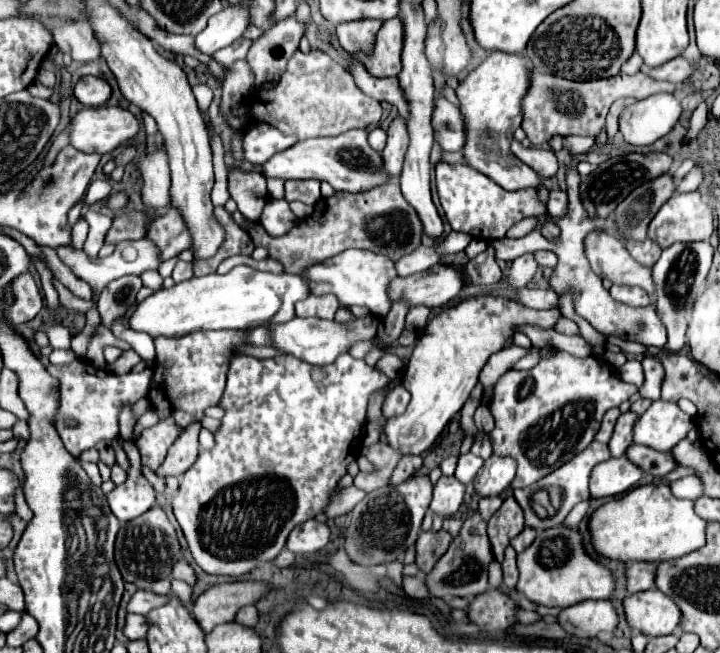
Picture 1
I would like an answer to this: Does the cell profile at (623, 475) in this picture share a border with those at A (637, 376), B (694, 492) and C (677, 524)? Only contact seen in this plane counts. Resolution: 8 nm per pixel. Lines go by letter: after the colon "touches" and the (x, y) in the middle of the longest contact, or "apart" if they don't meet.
A: apart
B: apart
C: touches (628, 490)

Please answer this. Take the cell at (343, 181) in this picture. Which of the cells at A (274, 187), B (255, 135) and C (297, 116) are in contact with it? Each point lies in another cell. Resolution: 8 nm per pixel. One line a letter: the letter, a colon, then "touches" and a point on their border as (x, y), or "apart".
A: touches (276, 176)
B: touches (278, 152)
C: touches (332, 135)

